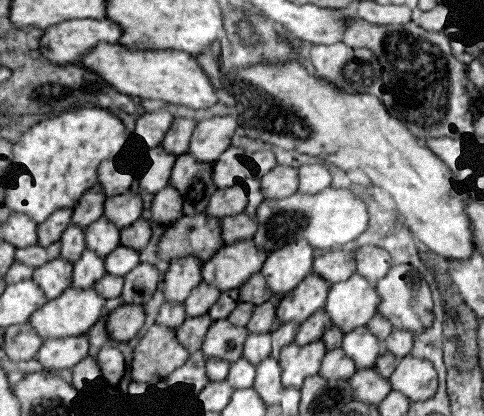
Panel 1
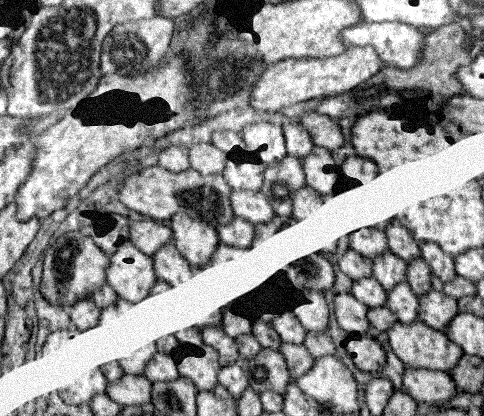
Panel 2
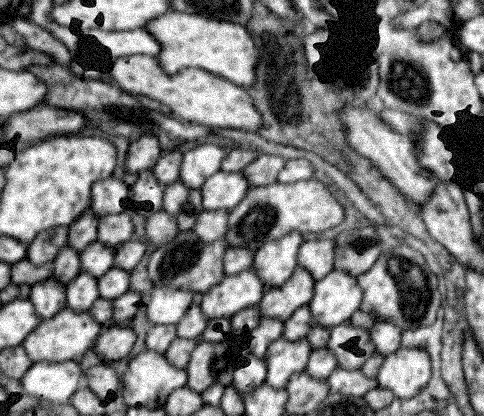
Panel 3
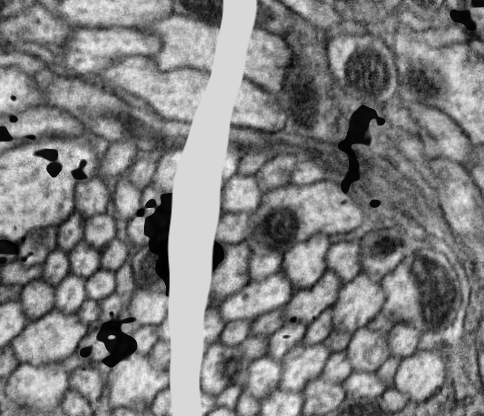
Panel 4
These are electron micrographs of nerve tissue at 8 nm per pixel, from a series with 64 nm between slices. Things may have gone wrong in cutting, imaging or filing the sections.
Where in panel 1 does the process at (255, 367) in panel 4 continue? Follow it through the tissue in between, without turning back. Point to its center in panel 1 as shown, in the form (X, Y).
(257, 347)

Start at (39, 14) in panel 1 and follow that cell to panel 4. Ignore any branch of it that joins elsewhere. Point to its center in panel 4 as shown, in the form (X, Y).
(109, 5)

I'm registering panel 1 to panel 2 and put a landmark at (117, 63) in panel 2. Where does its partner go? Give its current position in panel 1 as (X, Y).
(365, 89)

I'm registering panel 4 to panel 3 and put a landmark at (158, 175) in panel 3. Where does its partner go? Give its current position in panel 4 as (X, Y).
(137, 175)

